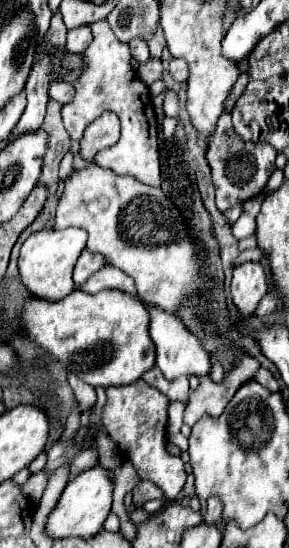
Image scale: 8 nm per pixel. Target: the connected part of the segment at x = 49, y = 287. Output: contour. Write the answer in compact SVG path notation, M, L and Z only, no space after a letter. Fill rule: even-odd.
M63 228L63 230L39 230L31 234L21 246L19 254L19 282L27 288L27 292L35 298L59 300L65 298L73 288L73 266L85 248L87 232L81 228Z

